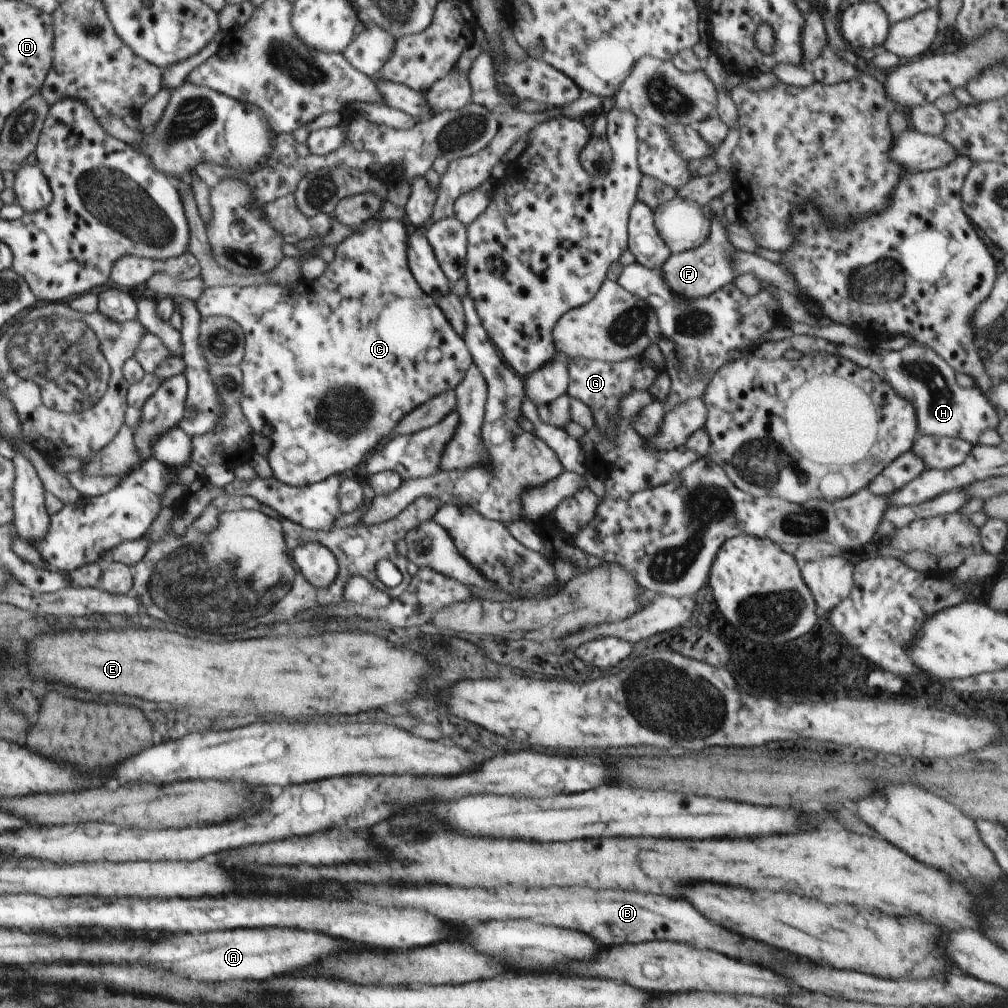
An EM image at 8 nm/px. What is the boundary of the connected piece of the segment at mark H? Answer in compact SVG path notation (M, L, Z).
M910 342L899 351L873 345L858 349L848 345L835 344L836 354L851 360L858 366L870 369L881 376L902 398L905 398L916 411L917 436L954 437L976 445L979 436L988 429L996 429L999 418L996 409L986 394L974 385L965 389L956 383L953 366L939 357L931 348L920 343Z

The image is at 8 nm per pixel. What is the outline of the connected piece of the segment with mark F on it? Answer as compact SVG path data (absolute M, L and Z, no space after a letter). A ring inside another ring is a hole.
M711 211L708 212L708 216L711 218L711 227L707 241L698 248L681 253L671 253L660 268L671 292L678 297L685 299L706 298L719 288L734 282L736 278L731 263L731 252L736 248L728 240L723 225L713 216Z

